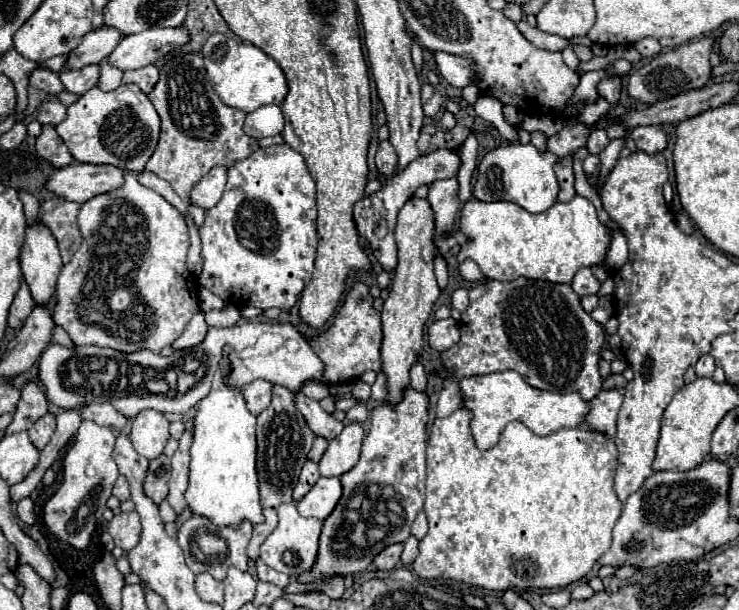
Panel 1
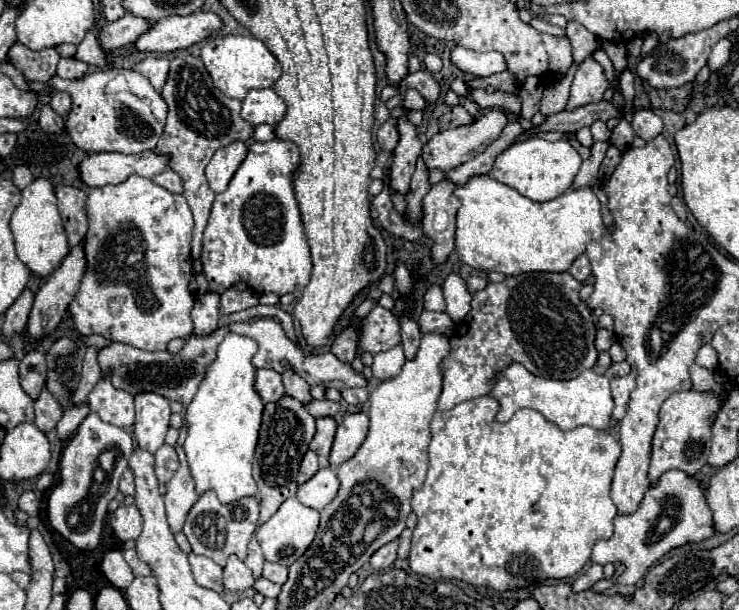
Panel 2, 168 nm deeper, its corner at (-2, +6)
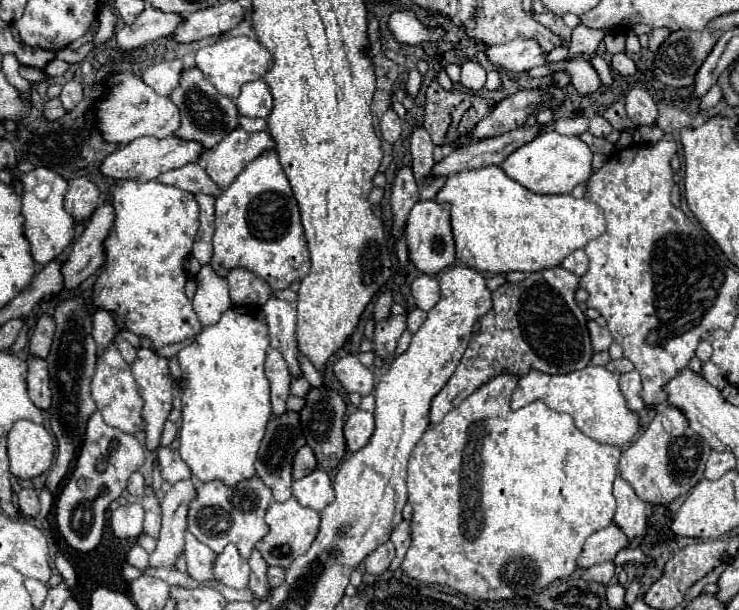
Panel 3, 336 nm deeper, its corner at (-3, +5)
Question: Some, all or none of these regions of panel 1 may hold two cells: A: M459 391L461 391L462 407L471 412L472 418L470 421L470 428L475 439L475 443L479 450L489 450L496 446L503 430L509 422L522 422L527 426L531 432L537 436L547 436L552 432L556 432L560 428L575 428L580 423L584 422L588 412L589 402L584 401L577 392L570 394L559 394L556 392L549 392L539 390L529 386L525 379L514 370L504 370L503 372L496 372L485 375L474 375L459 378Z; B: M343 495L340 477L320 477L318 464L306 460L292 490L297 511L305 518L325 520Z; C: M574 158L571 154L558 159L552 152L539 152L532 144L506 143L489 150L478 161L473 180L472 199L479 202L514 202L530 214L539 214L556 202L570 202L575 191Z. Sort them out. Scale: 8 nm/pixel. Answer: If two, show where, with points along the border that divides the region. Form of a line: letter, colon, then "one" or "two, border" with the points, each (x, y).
A: one
B: two, border (320, 477), (308, 490), (298, 502)
C: two, border (558, 159), (553, 165), (558, 185), (557, 201)

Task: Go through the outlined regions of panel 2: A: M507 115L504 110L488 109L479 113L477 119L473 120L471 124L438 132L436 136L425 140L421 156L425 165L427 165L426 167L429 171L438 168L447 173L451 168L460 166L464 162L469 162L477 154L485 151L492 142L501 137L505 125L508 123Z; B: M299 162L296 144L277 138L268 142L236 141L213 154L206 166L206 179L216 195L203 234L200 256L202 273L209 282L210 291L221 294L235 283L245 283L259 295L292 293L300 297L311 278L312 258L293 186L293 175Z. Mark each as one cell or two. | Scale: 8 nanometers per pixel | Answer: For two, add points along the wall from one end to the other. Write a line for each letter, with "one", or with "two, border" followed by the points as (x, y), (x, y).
A: one
B: two, border (249, 142), (247, 144), (248, 150), (228, 181), (226, 188), (216, 194)

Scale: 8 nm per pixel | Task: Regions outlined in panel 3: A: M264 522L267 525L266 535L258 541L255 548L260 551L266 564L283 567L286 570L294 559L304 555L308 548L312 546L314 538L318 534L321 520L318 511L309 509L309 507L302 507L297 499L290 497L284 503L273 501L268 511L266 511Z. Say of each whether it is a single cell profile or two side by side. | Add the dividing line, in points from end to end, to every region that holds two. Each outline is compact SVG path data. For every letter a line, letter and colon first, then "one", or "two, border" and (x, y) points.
A: one

